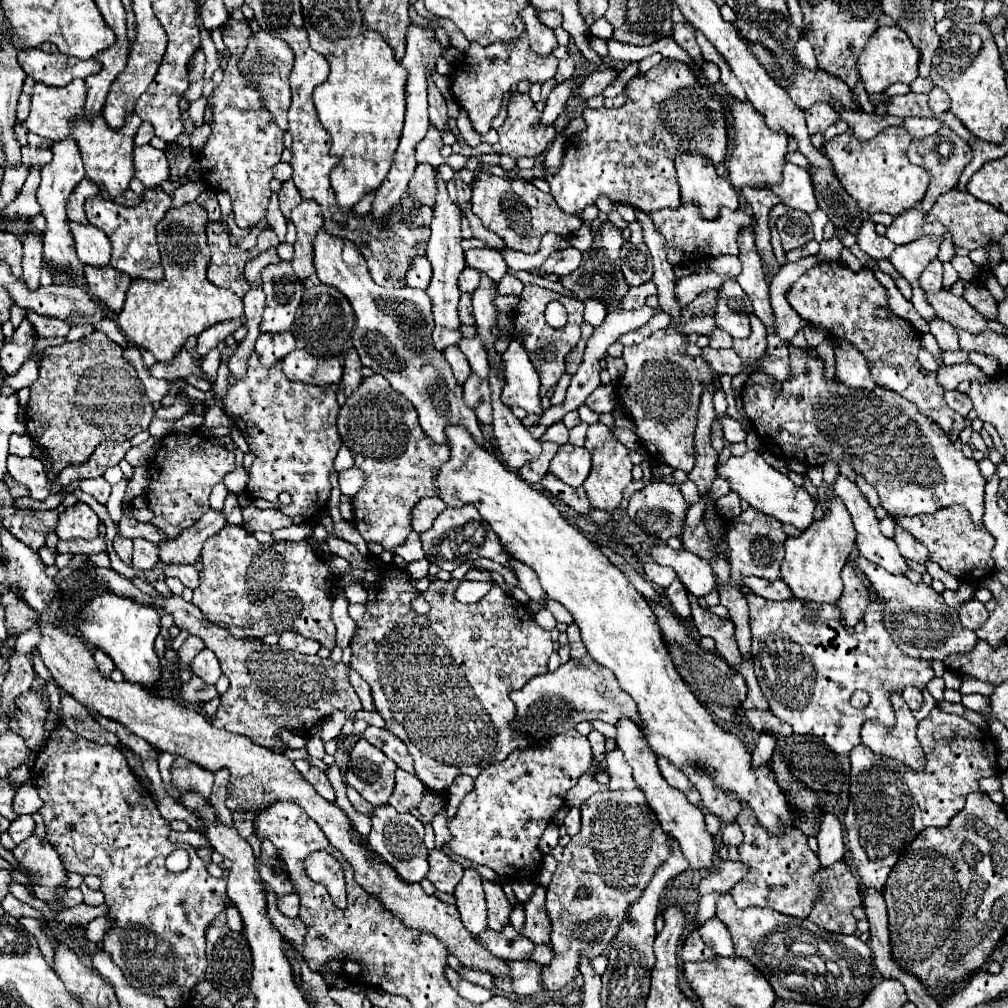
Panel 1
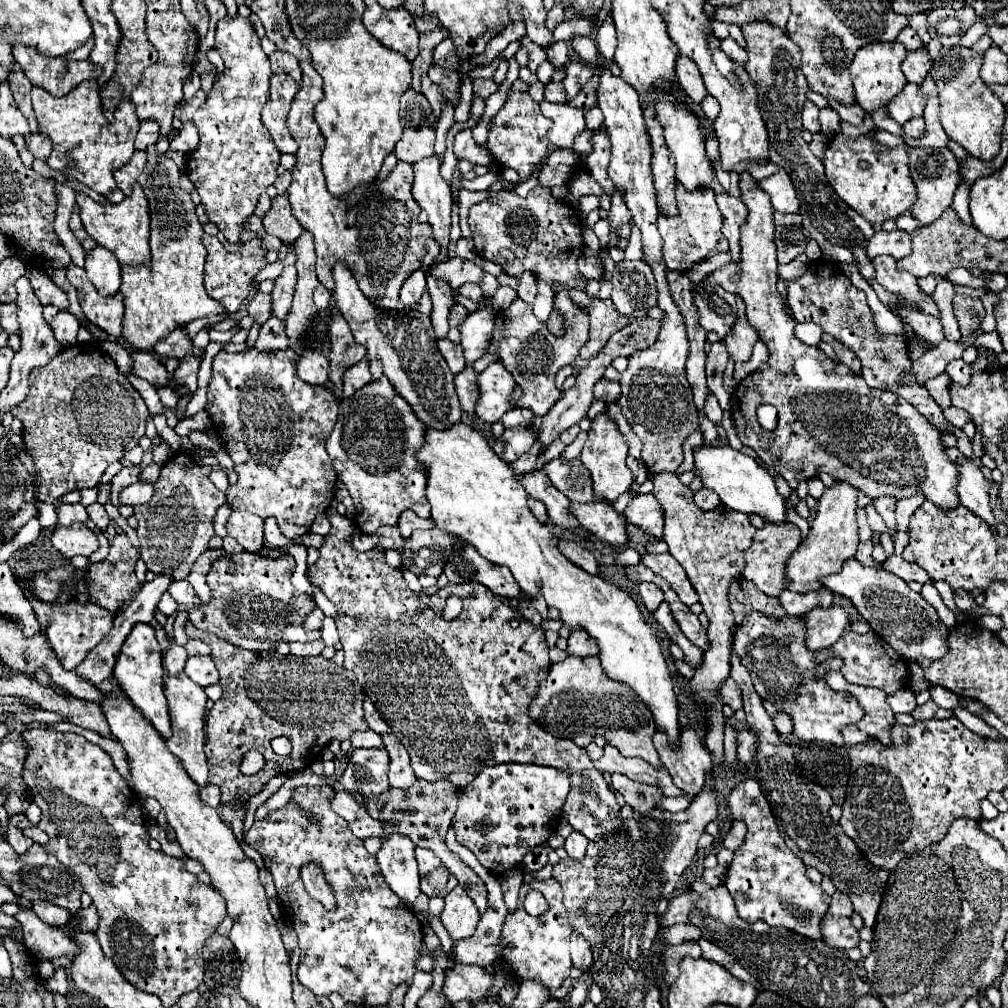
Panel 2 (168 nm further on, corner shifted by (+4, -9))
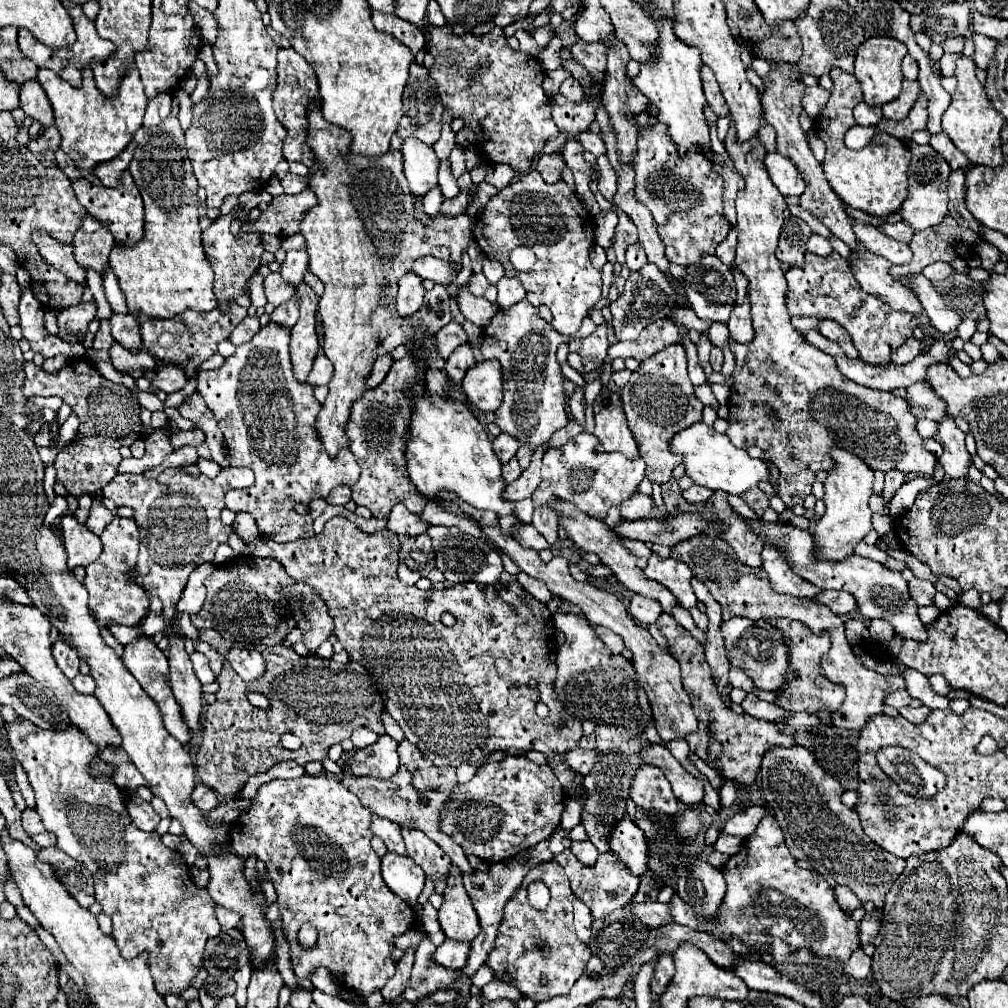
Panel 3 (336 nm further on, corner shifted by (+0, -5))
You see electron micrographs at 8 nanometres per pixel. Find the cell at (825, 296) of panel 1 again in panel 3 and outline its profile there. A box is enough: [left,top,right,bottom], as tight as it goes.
[785,252,917,364]

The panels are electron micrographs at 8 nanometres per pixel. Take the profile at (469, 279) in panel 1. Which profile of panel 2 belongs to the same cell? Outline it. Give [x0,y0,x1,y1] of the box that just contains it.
[459,284,483,302]

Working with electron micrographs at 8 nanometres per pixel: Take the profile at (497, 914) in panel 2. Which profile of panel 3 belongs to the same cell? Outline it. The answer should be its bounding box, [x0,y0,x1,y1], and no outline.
[433,938,471,968]

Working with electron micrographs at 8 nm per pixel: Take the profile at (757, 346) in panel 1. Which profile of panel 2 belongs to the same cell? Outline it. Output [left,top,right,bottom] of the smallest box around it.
[723,296,759,362]

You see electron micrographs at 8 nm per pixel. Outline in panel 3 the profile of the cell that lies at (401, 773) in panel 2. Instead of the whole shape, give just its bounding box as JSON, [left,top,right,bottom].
[399,740,421,764]

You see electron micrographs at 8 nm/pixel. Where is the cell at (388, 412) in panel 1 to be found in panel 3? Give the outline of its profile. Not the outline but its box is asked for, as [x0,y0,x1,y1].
[345,358,427,518]

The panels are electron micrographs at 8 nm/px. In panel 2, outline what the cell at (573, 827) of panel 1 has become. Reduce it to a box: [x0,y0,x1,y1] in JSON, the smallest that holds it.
[565,832,589,860]

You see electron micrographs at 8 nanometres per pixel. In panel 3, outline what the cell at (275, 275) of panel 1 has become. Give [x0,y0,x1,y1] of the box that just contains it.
[281,250,309,286]

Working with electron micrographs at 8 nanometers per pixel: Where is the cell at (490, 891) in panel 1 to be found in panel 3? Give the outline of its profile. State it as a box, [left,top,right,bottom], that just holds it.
[341,760,475,874]

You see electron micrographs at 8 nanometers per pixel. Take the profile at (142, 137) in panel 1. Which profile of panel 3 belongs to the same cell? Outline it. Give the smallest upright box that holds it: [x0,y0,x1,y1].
[143,94,173,130]

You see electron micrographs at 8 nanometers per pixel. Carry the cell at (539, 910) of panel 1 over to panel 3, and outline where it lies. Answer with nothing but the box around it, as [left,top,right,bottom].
[487,862,591,1002]

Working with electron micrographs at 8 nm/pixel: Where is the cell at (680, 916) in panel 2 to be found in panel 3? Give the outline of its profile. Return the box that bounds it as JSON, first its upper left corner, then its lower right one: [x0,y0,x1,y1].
[631,902,673,928]

